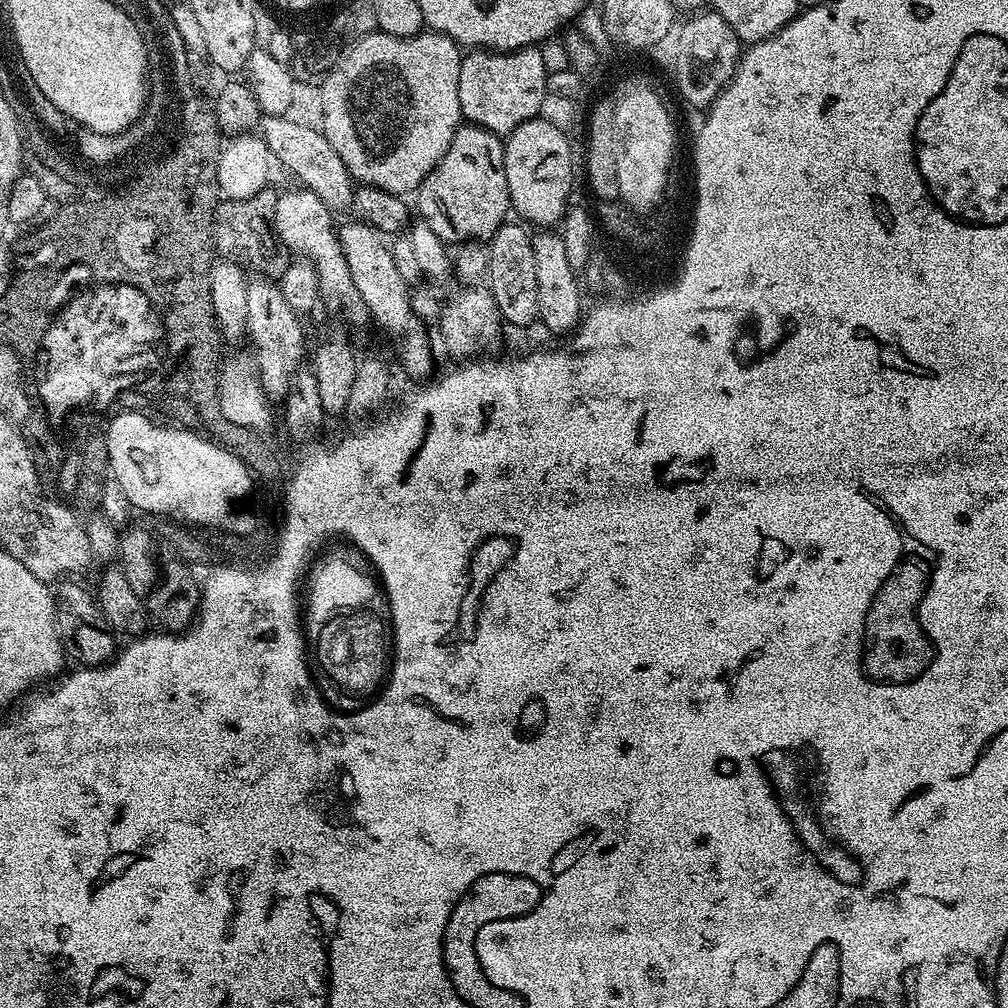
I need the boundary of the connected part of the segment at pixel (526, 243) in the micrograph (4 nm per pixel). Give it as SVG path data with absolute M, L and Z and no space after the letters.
M505 222L488 242L488 291L507 325L528 326L539 319L538 282L535 281L535 257L532 236L521 223Z

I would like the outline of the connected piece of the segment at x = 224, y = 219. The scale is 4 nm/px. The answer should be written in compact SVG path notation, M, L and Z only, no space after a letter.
M266 187L245 200L221 199L216 205L214 248L225 261L241 266L253 264L260 271L257 273L268 278L280 278L284 273L286 260L280 257L278 237L273 231L277 193L272 191L271 187Z

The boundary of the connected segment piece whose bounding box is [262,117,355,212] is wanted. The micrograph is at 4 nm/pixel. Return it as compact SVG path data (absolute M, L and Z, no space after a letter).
M275 117L267 121L265 126L262 135L273 159L279 165L284 164L299 179L297 181L303 187L316 193L329 211L338 212L355 203L354 182L345 168L345 163L330 146L329 140L318 132L317 127L292 122L290 118L283 117Z

